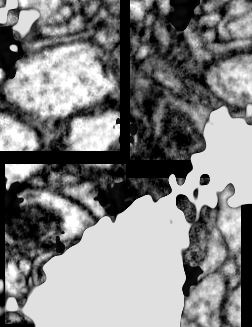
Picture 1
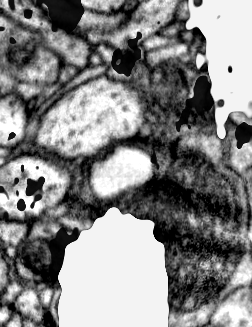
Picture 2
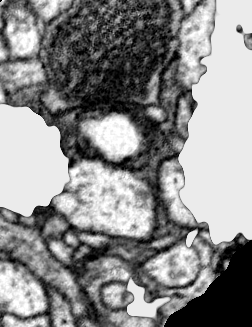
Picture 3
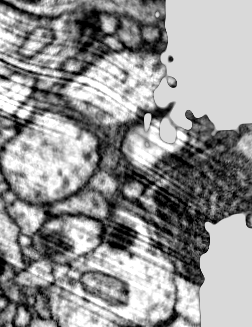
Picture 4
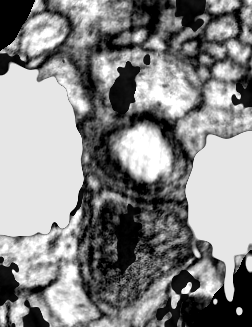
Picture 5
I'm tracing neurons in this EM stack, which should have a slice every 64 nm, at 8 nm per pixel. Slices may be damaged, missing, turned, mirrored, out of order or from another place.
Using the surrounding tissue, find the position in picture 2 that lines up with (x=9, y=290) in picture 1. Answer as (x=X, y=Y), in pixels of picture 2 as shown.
(x=31, y=322)

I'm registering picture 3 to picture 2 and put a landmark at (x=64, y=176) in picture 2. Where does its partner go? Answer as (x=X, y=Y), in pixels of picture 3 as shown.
(x=168, y=174)

